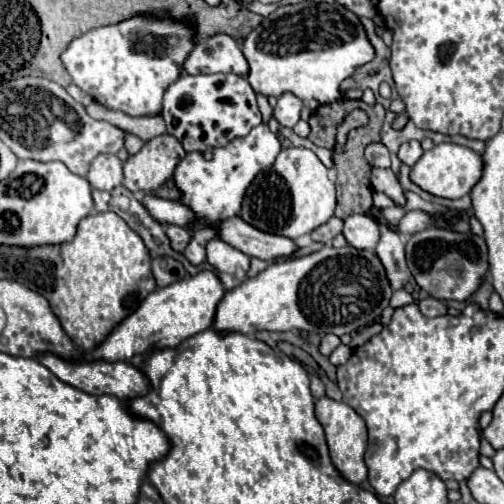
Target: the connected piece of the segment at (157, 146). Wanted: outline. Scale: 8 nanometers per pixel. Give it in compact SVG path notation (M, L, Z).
M170 134L156 136L148 140L138 154L128 156L124 162L122 184L130 192L154 192L160 184L172 178L172 170L184 154L180 142Z

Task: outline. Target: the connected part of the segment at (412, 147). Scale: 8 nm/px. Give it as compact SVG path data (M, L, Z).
M416 140L402 144L400 150L398 150L400 162L402 164L408 164L408 166L414 166L420 156L422 156L422 148L420 148L420 142L416 142Z

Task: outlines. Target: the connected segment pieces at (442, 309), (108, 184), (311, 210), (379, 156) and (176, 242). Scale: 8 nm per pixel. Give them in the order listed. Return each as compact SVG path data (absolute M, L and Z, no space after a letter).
M434 298L420 300L418 306L420 306L420 310L422 310L424 316L440 316L440 314L446 314L446 306L444 306L444 302L434 300Z
M98 154L90 164L86 180L96 190L112 190L122 182L122 162L114 154Z
M284 148L274 166L260 172L246 190L240 216L254 228L270 234L288 236L292 240L310 234L314 228L328 222L336 208L334 182L328 178L328 168L308 148Z
M370 144L366 148L366 160L376 168L390 168L390 154L384 144Z
M174 224L166 226L166 236L170 238L170 246L172 246L172 250L176 250L176 252L184 252L186 244L190 242L188 230L182 228L182 226L174 226Z

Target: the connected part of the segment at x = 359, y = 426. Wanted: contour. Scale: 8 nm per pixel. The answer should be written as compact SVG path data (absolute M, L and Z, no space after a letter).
M324 396L324 398L316 400L316 418L324 426L330 456L332 456L332 462L338 468L338 472L348 482L362 484L368 478L368 468L366 468L366 462L364 462L364 454L366 454L366 448L368 448L368 430L366 430L362 416L354 408L350 408L348 404L336 402L336 400Z

